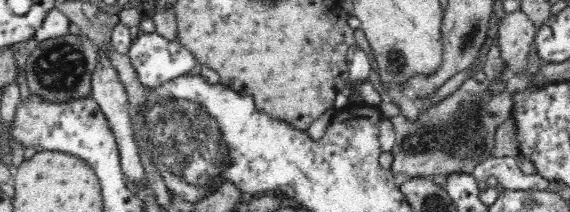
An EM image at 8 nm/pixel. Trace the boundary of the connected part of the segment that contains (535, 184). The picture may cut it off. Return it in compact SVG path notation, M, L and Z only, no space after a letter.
M514 156L485 159L475 165L471 175L481 184L484 184L489 176L497 178L500 189L507 190L547 190L549 186L549 180L537 172L524 174Z

